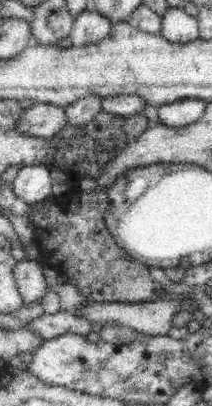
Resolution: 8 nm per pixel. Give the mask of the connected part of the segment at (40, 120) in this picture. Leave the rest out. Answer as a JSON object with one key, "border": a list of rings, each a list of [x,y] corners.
{"border":[[[34,102],[31,107],[22,110],[16,128],[27,136],[50,140],[66,126],[65,117],[63,107]]]}

